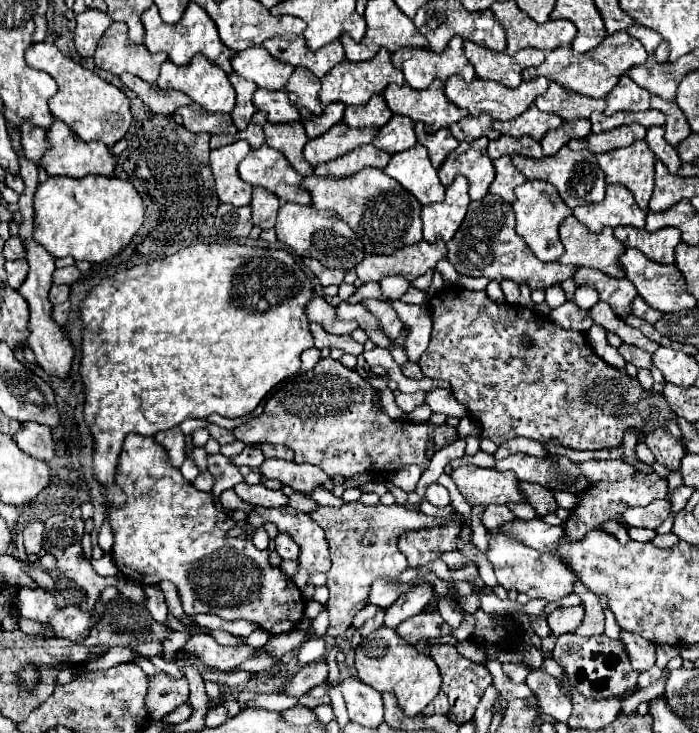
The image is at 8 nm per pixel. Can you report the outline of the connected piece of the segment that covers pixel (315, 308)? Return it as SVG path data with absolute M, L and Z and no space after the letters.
M315 295L315 297L307 303L305 313L307 313L307 317L309 317L311 321L323 325L327 331L331 331L331 327L337 325L335 307L329 305L329 303L327 303L323 297L319 297L319 295Z

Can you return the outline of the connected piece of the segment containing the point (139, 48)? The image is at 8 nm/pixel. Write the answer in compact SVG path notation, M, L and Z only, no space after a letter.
M113 23L99 39L93 59L97 67L113 75L133 73L147 83L155 83L161 65L167 61L167 53L151 55L143 45L129 41L127 25Z

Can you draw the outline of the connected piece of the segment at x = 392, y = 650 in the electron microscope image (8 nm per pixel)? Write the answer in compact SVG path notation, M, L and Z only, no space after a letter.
M385 625L369 633L355 649L355 669L357 677L365 685L377 689L379 693L395 693L401 709L411 717L419 715L435 699L441 687L441 677L435 661L429 655L417 651L413 645L409 645L403 637L397 635L395 629L389 629Z

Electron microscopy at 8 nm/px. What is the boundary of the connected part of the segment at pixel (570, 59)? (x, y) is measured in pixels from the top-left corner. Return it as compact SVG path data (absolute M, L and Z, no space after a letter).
M621 31L621 33L605 37L605 41L589 53L589 57L587 57L587 53L575 55L571 51L571 47L553 49L551 53L547 53L545 61L539 67L535 67L535 75L543 75L549 81L555 81L555 83L563 85L563 89L567 89L567 91L575 91L579 95L601 99L617 85L621 75L625 75L633 65L641 65L645 61L647 61L647 53L645 53L645 47L641 45L641 41L631 37L629 33Z

